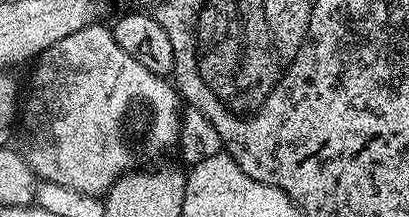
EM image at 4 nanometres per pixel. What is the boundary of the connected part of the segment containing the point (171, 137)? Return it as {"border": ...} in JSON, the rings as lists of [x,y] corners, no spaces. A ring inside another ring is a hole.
{"border":[[[93,24],[82,28],[78,32],[73,32],[71,36],[66,36],[62,40],[58,40],[58,44],[54,44],[50,48],[46,48],[35,59],[36,67],[32,70],[32,75],[28,78],[28,95],[23,95],[22,109],[19,111],[18,126],[24,129],[24,147],[22,153],[28,160],[28,167],[37,179],[53,182],[56,186],[69,186],[72,190],[77,190],[80,194],[100,194],[103,195],[115,182],[123,176],[123,174],[131,174],[137,168],[143,167],[151,158],[160,158],[168,149],[177,145],[178,139],[182,133],[180,127],[180,114],[176,111],[176,102],[178,103],[178,91],[171,81],[165,80],[163,77],[156,75],[152,71],[148,71],[128,55],[115,42],[111,29],[106,25]]]}

